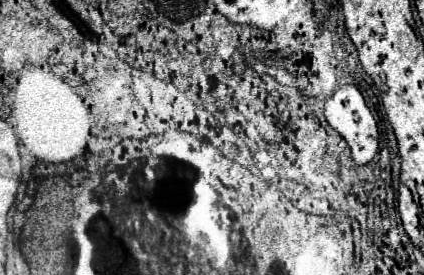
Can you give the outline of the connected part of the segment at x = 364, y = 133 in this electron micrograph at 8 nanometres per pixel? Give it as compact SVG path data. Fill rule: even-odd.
M343 85L339 87L327 101L325 101L325 119L327 123L349 143L353 161L363 165L369 163L377 151L379 151L379 131L377 131L377 121L367 107L361 91L355 85Z

